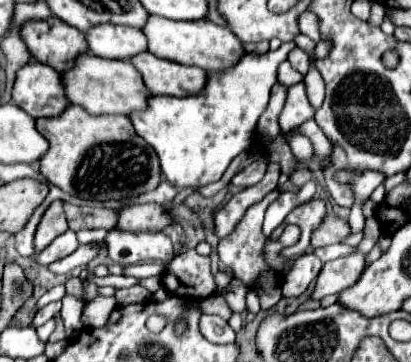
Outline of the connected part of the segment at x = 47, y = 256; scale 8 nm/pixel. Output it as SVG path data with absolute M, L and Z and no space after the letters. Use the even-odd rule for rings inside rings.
M68 229L66 233L58 235L58 239L54 239L44 251L36 253L36 255L34 255L34 261L36 261L38 265L50 265L50 263L54 263L54 261L58 261L58 259L68 257L68 255L74 253L76 249L78 249L76 233Z

